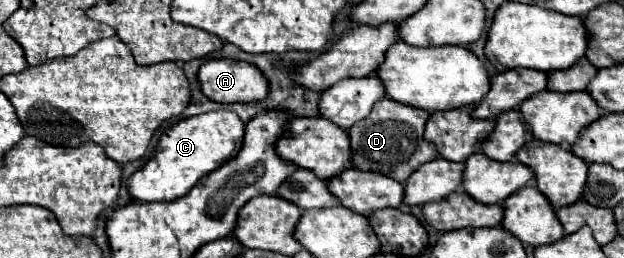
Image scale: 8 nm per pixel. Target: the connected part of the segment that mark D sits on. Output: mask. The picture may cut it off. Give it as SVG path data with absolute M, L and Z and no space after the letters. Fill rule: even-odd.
M381 98L373 106L371 114L365 120L355 122L347 132L351 142L353 168L365 172L379 172L383 176L391 176L397 182L405 182L411 172L415 172L421 164L437 158L435 146L423 138L427 118L429 114L425 110Z

